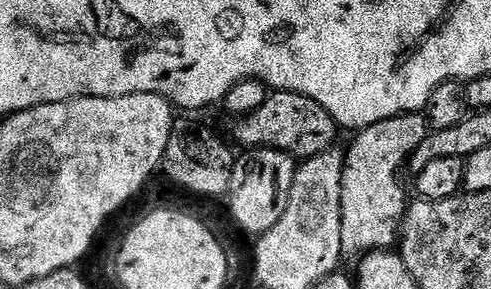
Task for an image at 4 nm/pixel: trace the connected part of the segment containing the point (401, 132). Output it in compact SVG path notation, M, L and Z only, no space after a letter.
M412 113L377 121L377 125L369 125L352 138L355 140L351 148L346 148L341 173L341 249L348 260L396 246L409 206L399 174L427 134L426 114Z

